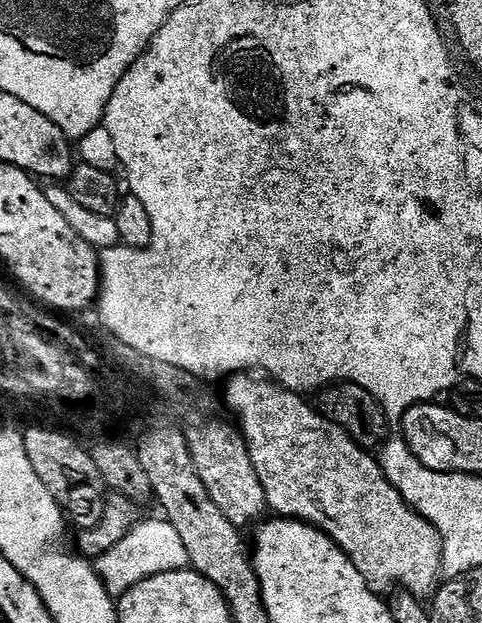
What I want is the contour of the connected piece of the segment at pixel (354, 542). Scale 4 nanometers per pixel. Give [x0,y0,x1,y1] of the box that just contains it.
[225,372,443,598]

